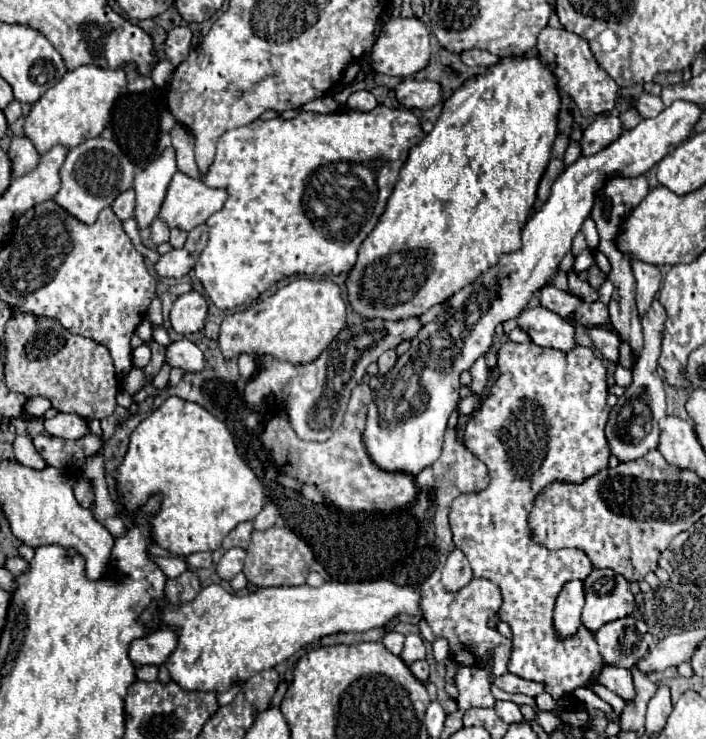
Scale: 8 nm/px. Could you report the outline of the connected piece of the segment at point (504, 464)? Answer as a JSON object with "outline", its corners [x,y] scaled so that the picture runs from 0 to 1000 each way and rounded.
{"outline":[[[720,461],[707,474],[707,512],[695,522],[690,539],[681,547],[681,555],[673,566],[667,566],[656,585],[659,606],[687,625],[693,633],[693,658],[673,668],[653,668],[644,674],[636,706],[642,717],[644,739],[659,747],[673,782],[690,782],[701,788],[710,798],[712,817],[707,823],[707,836],[718,842],[727,853],[727,880],[721,893],[721,909],[769,923],[775,936],[789,947],[792,958],[806,955],[806,936],[817,928],[831,928],[831,923],[843,920],[851,907],[851,885],[846,880],[846,869],[831,850],[823,850],[814,861],[795,866],[783,850],[783,817],[795,801],[795,796],[806,785],[829,785],[840,766],[834,755],[823,744],[792,743],[775,744],[752,731],[752,720],[746,712],[746,698],[755,687],[758,671],[783,650],[797,652],[826,652],[843,639],[860,631],[865,617],[863,601],[857,595],[857,571],[863,563],[860,549],[860,517],[857,517],[857,495],[840,479],[837,471],[817,468],[809,476],[769,471],[755,463],[732,464]]]}

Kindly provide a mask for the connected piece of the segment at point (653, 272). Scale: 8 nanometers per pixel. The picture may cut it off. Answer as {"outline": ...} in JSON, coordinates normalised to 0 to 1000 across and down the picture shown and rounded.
{"outline":[[[897,352],[894,357],[897,357],[897,373],[902,379],[902,422],[908,430],[908,428],[914,428],[914,422],[919,419],[919,411],[925,409],[925,403],[933,395],[936,368],[931,365],[931,360],[914,357],[905,352]]]}

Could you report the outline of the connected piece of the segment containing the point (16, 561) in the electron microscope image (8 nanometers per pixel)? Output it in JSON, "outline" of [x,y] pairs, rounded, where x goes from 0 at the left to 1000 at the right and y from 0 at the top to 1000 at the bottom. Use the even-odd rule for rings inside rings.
{"outline":[[[30,754],[11,755],[7,767],[20,778],[25,779],[41,770],[41,760]]]}

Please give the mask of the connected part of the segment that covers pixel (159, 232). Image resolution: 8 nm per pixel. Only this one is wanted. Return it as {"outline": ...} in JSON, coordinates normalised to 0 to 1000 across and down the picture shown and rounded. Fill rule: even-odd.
{"outline":[[[217,298],[217,303],[214,303],[214,325],[217,325],[222,333],[231,330],[231,327],[239,327],[239,309],[237,309],[234,300]]]}

